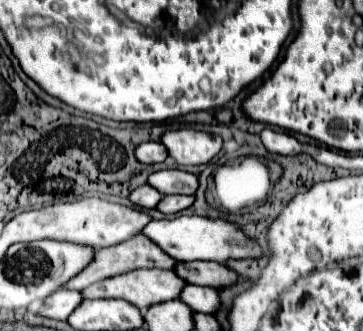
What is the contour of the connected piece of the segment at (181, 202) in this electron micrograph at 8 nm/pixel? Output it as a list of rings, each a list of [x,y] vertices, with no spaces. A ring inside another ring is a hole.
[[[165,196],[159,204],[157,204],[157,210],[165,216],[171,216],[171,214],[177,214],[185,208],[189,208],[193,204],[193,196]]]

